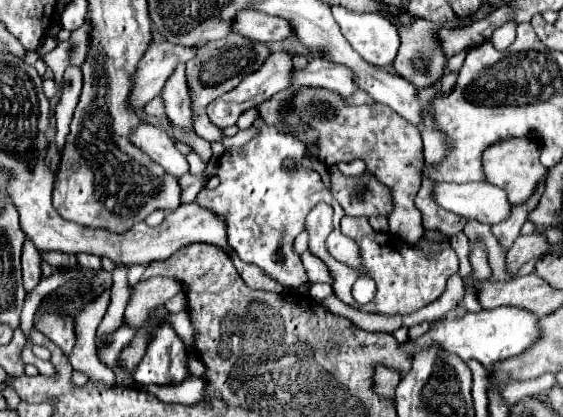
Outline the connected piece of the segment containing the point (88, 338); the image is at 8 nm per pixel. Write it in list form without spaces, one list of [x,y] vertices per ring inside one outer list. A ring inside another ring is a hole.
[[[105,290],[99,298],[89,302],[83,312],[75,318],[75,346],[69,354],[69,362],[75,370],[85,372],[91,380],[103,380],[107,384],[115,384],[113,372],[99,362],[95,350],[95,330],[109,306],[109,290]]]

